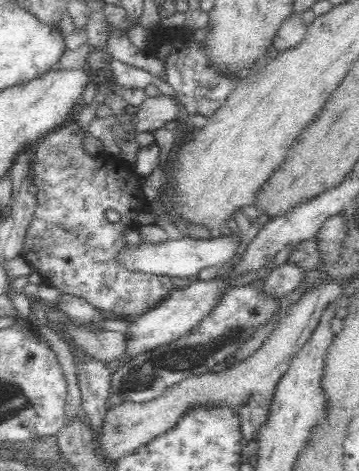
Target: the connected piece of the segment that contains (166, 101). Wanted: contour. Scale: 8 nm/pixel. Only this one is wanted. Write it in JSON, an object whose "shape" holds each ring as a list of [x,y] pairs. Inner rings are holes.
{"shape":[[[156,95],[146,97],[139,106],[139,112],[133,115],[133,128],[135,134],[140,132],[153,132],[162,129],[166,122],[177,120],[180,112],[177,97],[168,95]]]}

